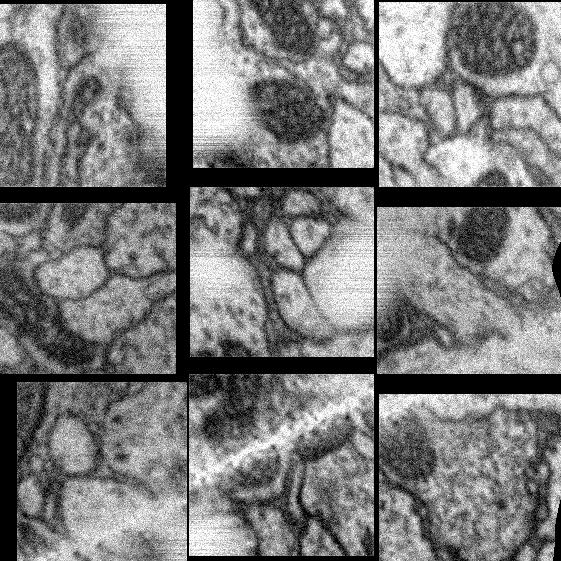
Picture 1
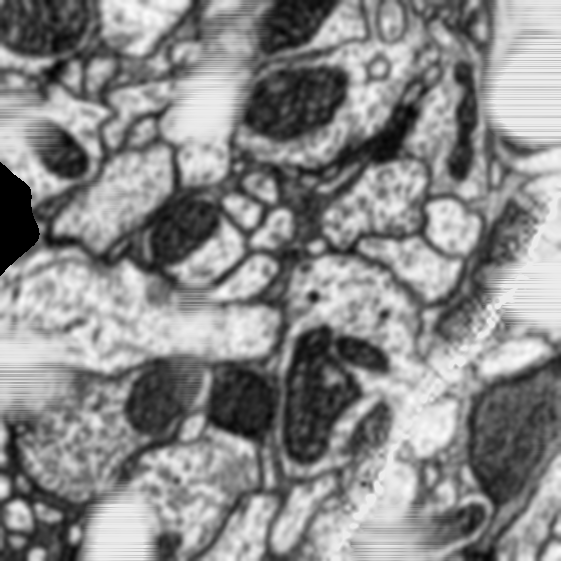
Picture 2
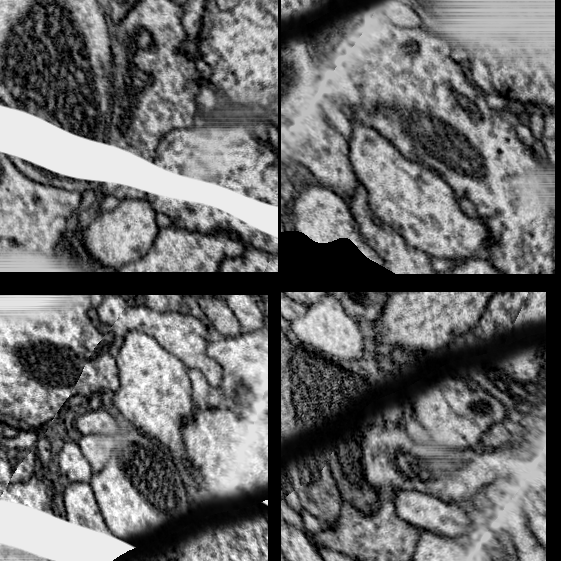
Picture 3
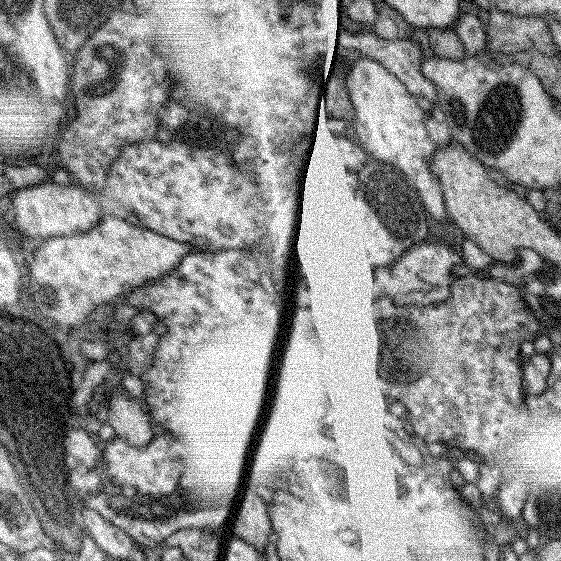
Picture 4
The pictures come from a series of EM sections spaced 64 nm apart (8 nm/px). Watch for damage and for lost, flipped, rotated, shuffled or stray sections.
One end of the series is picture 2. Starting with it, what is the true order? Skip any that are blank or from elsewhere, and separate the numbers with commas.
2, 1, 3, 4

